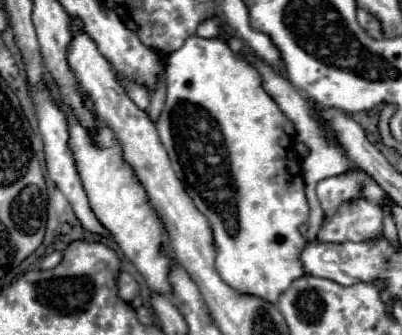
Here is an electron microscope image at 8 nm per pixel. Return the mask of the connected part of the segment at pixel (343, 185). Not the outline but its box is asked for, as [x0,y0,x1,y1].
[316,169,384,223]

